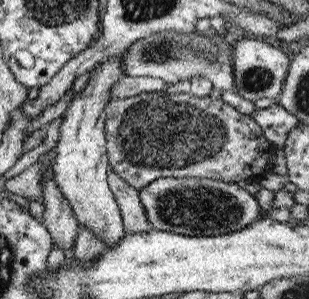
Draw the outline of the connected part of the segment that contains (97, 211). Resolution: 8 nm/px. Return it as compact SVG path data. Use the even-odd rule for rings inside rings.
M123 54L113 56L109 60L101 60L101 64L97 64L97 68L91 70L88 84L80 93L76 94L63 114L59 127L59 141L56 145L56 157L54 166L52 166L54 182L69 206L73 208L72 212L77 223L80 227L86 227L100 242L105 244L106 248L117 246L126 236L119 207L108 186L108 143L107 136L105 136L105 105L111 101L113 85L121 79L121 76L124 76L121 63L123 63Z

